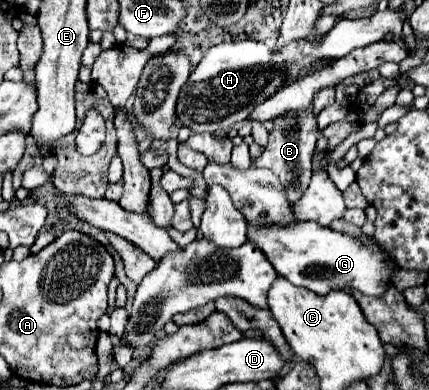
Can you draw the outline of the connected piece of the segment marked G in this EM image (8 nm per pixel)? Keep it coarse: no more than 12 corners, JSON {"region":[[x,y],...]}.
{"region":[[315,222],[247,226],[273,268],[317,294],[383,296],[399,266],[373,236]]}

